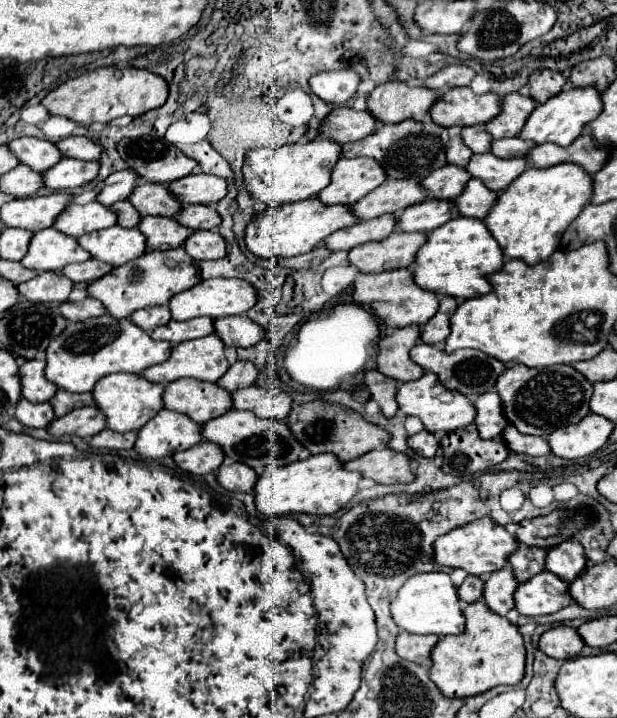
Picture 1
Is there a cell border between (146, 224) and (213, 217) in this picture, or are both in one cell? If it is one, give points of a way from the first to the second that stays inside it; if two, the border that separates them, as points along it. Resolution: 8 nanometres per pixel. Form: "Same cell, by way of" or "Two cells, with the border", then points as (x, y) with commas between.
Two cells, with the border (176, 218), (183, 226), (187, 226), (187, 228), (190, 228), (194, 231)

